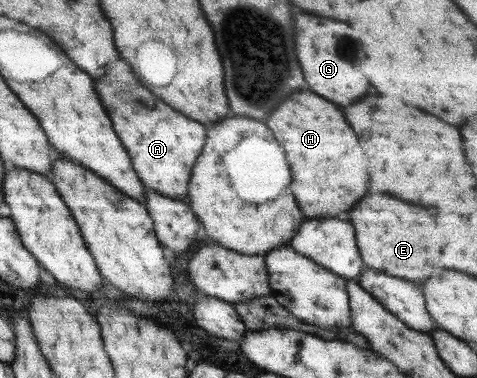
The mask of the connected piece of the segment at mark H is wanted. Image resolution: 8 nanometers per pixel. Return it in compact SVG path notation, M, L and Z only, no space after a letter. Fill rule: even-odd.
M294 92L270 114L266 124L286 152L286 162L292 174L290 190L306 218L340 216L366 196L368 158L334 104L312 92Z

